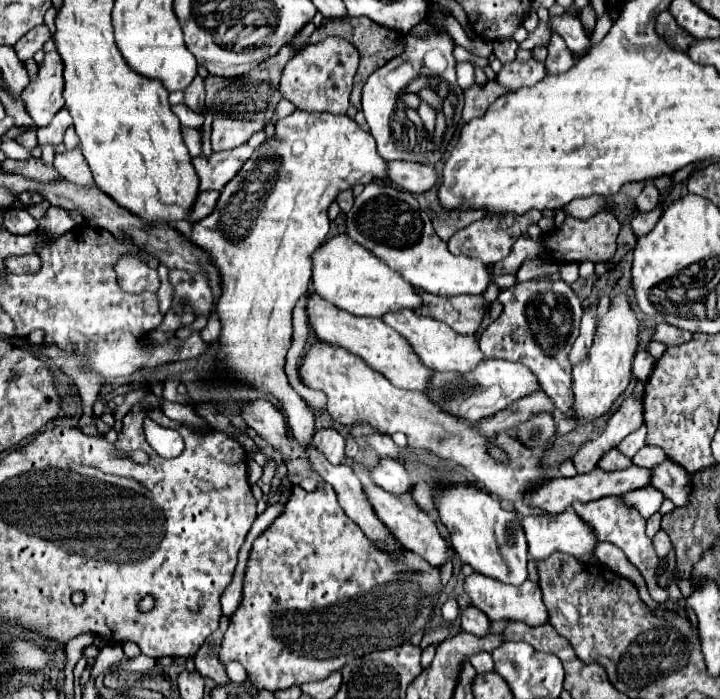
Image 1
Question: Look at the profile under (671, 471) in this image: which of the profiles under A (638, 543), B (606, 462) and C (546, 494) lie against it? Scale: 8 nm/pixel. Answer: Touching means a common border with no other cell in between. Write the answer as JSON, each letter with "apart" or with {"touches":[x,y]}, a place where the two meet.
{"A":"apart","B":"apart","C":{"touches":[651,477]}}

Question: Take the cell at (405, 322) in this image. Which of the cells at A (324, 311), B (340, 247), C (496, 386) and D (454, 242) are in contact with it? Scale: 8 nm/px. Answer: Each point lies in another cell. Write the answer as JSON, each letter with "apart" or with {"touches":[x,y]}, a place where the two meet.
{"A":{"touches":[408,343]},"B":{"touches":[398,310]},"C":{"touches":[460,373]},"D":"apart"}

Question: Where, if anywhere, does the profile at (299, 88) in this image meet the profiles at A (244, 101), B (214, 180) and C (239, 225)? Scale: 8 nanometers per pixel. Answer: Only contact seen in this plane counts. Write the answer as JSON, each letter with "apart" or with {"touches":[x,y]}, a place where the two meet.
{"A":{"touches":[282,72]},"B":"apart","C":{"touches":[320,112]}}

